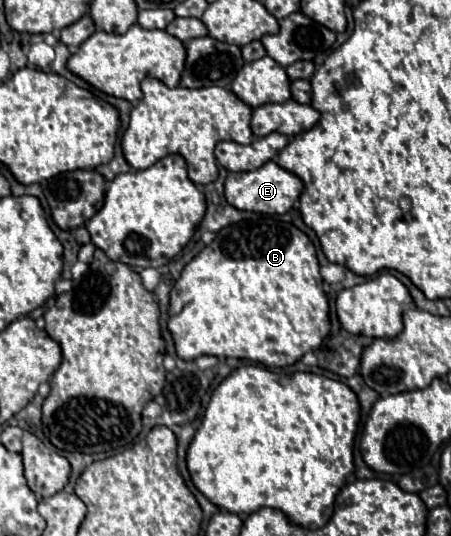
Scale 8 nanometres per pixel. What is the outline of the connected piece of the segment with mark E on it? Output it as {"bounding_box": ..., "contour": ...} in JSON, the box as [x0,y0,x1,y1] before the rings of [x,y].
{"bounding_box":[224,161,304,215],"contour":[[[268,161],[266,165],[262,165],[260,169],[254,171],[246,171],[246,173],[230,173],[226,177],[224,183],[224,195],[226,201],[242,211],[256,211],[256,213],[268,213],[268,215],[276,215],[276,213],[286,213],[292,209],[294,201],[300,197],[304,189],[304,183],[300,177],[296,177],[294,173],[282,169],[278,163]]]}

